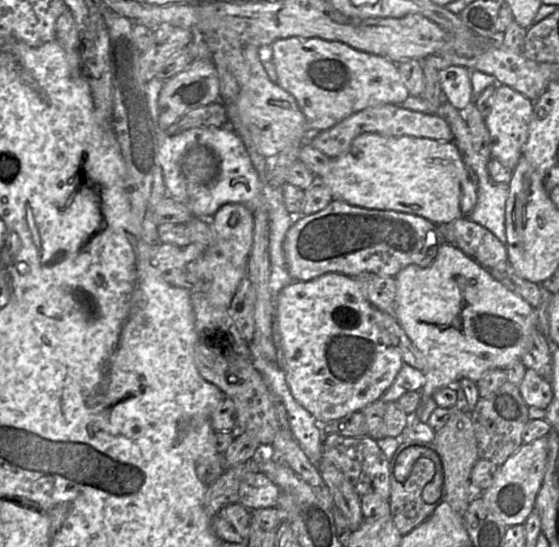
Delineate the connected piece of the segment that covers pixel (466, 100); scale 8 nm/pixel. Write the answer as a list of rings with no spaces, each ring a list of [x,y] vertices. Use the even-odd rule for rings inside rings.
[[[450,65],[439,71],[442,91],[457,109],[465,111],[474,103],[471,70],[460,65]]]

